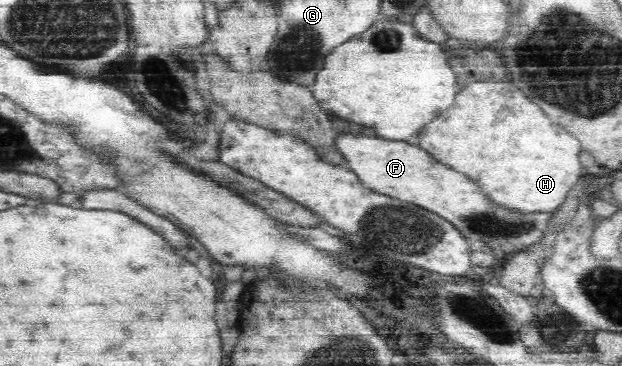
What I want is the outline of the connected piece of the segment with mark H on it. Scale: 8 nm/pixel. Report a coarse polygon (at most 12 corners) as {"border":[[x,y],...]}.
{"border":[[512,81],[469,83],[415,140],[492,206],[555,212],[580,140]]}

